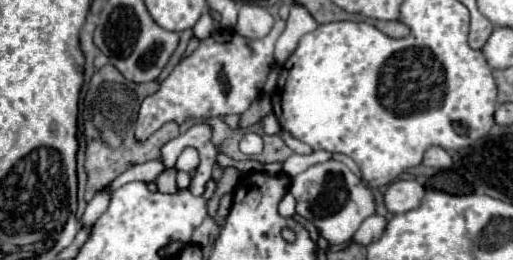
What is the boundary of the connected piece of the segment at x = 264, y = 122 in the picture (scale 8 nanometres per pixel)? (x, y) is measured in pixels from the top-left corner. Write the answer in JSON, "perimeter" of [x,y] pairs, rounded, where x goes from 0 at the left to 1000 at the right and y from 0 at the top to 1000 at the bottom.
{"perimeter":[[[522,435],[507,458],[507,481],[511,481],[511,512],[519,519],[542,519],[546,512],[546,481],[542,481],[542,458],[534,450],[534,435]]]}

